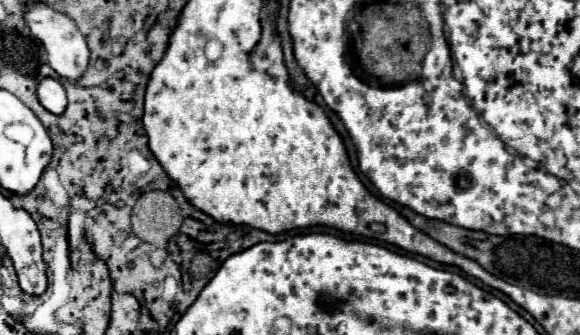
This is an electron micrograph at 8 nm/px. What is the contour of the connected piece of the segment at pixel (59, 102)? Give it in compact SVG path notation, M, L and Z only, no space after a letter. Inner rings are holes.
M45 78L45 80L39 82L37 98L39 98L39 102L41 102L51 114L63 114L65 108L67 108L65 88L63 88L61 82L55 80L55 78Z

